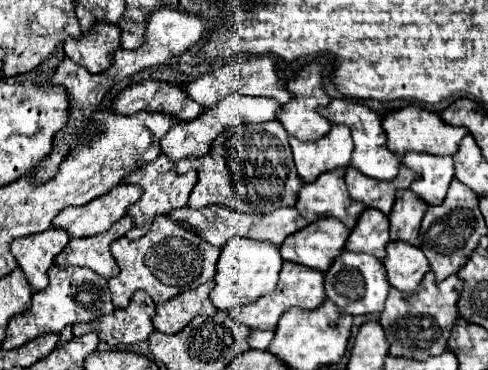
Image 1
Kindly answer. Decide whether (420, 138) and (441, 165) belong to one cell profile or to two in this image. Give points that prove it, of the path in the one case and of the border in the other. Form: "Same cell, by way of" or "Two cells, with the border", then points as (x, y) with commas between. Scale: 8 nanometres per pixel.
Two cells, with the border (401, 156), (406, 154), (408, 151), (422, 152), (426, 155), (452, 155)

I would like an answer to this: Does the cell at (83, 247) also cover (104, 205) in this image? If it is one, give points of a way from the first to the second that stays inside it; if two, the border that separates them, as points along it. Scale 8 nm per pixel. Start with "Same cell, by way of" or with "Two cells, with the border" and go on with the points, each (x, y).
Two cells, with the border (70, 238), (96, 236), (108, 230), (113, 222), (120, 220), (128, 213)

